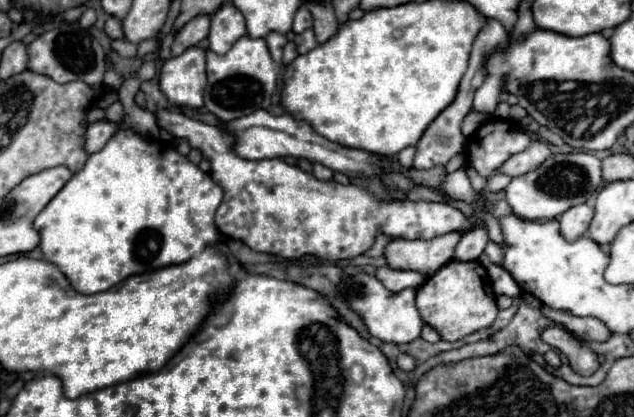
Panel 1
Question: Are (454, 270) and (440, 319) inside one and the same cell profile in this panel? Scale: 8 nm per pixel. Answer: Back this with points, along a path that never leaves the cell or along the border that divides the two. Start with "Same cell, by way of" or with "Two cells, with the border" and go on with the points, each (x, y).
Same cell, by way of (449, 296)

